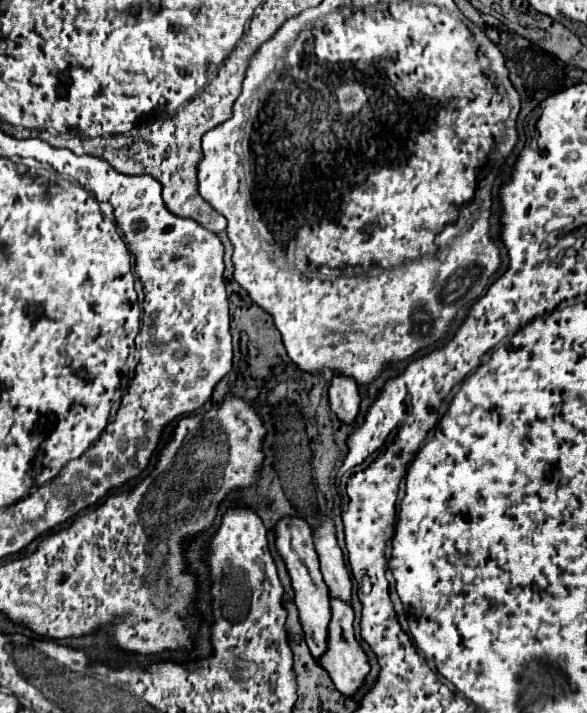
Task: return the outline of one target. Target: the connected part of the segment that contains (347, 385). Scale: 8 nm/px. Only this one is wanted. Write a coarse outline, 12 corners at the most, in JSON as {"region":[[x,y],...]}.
{"region":[[333,375],[329,401],[333,413],[353,423],[359,393],[353,377]]}

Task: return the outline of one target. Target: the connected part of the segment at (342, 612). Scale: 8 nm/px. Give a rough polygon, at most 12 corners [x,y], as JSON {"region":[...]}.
{"region":[[331,597],[327,651],[319,665],[353,695],[369,673],[353,635],[353,609]]}

